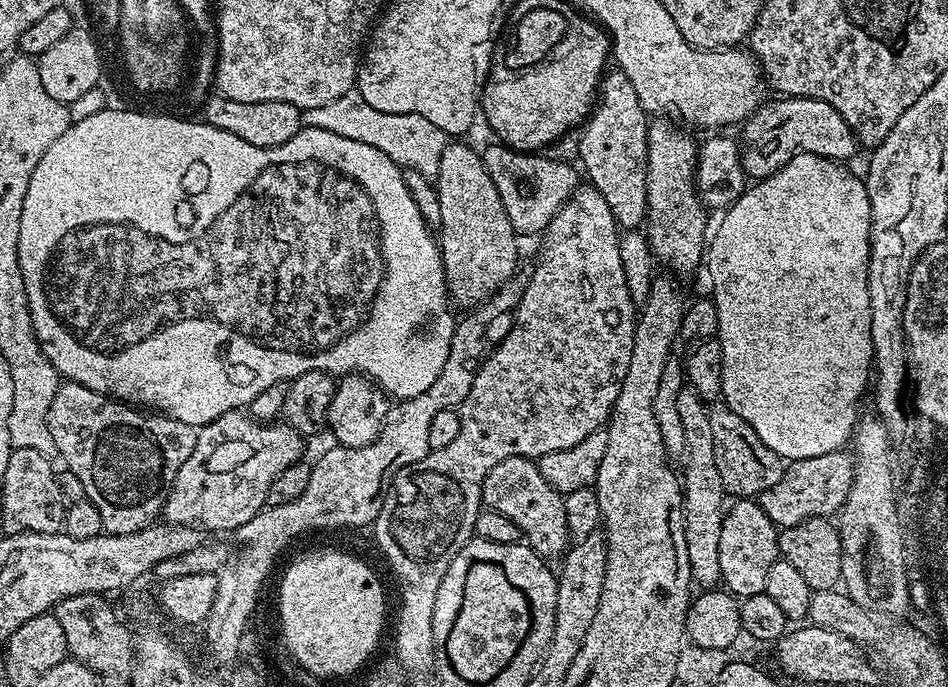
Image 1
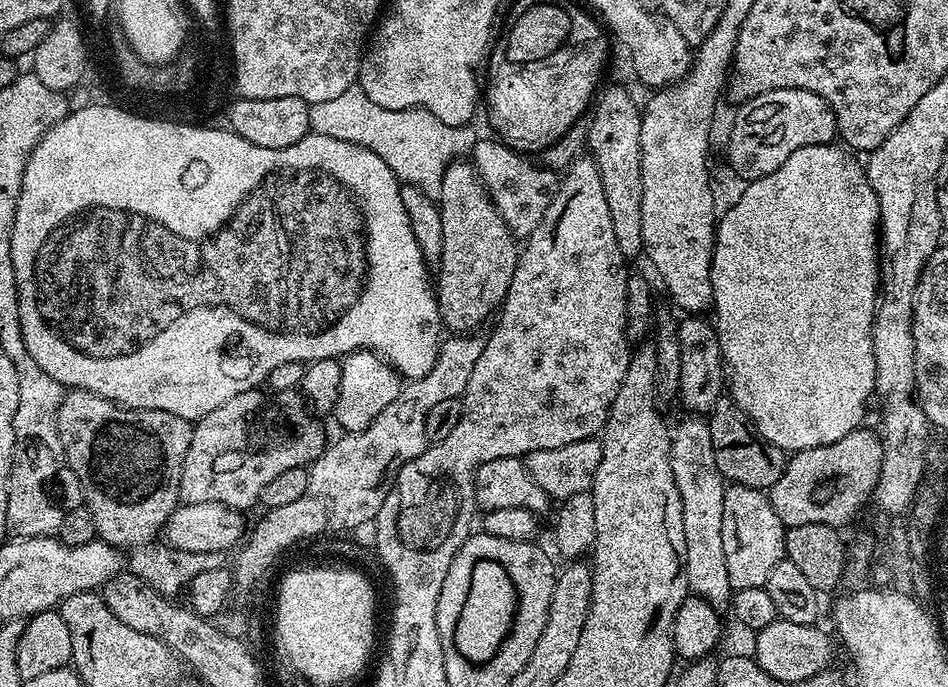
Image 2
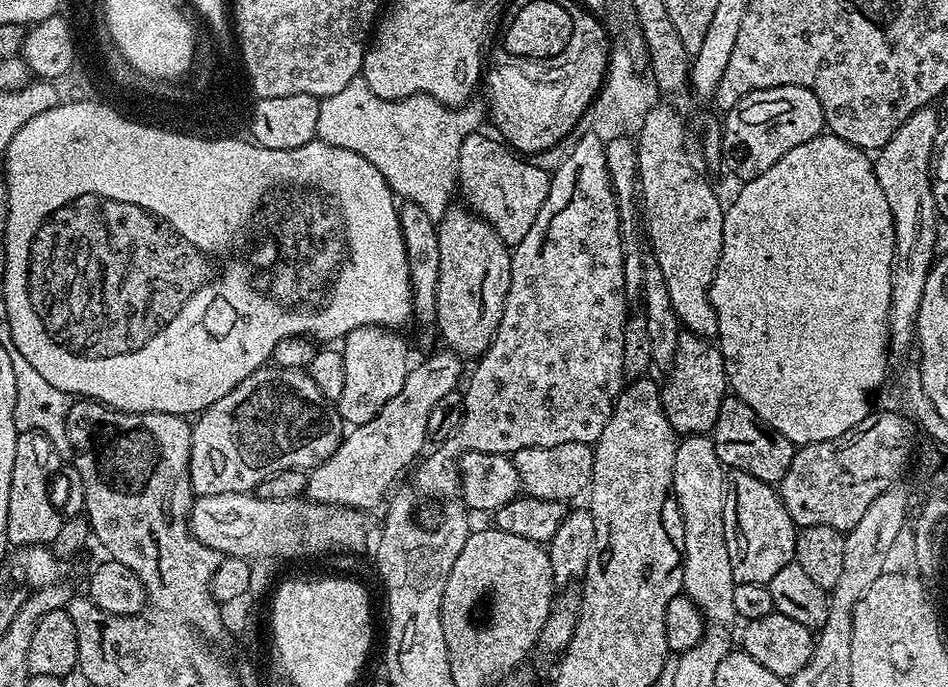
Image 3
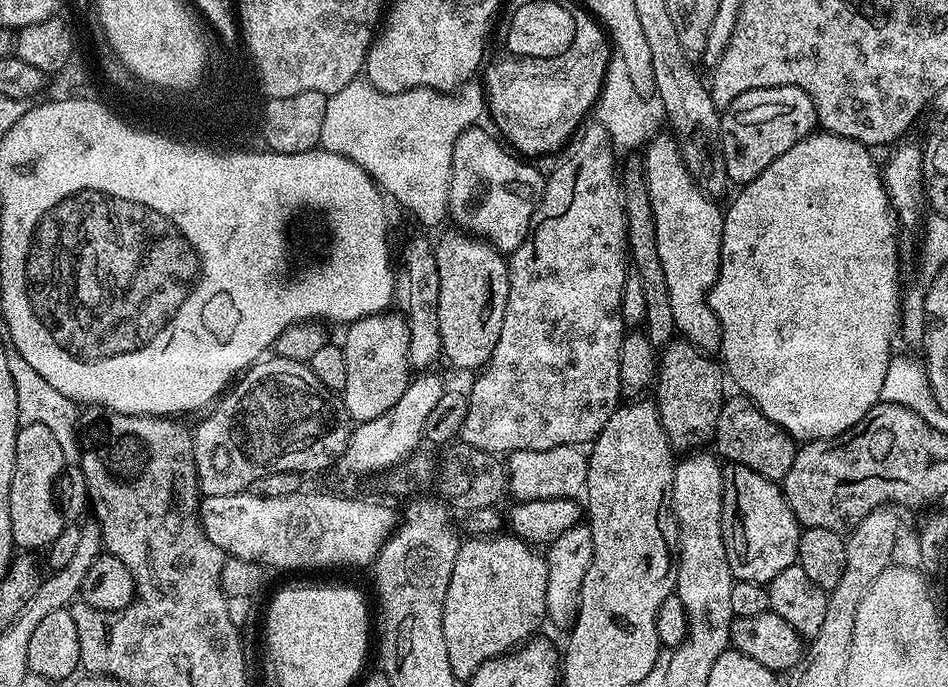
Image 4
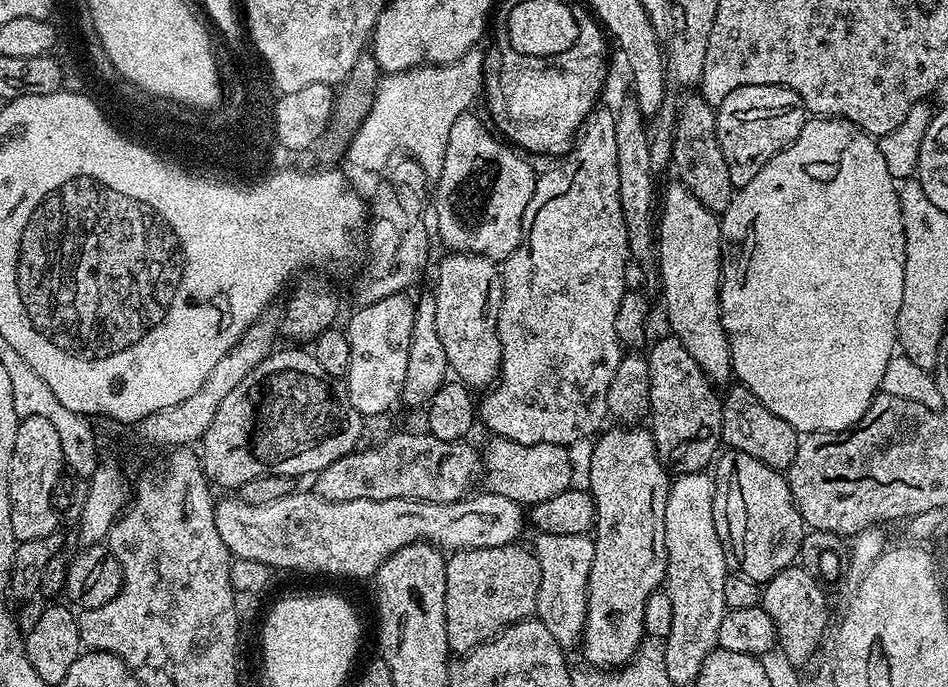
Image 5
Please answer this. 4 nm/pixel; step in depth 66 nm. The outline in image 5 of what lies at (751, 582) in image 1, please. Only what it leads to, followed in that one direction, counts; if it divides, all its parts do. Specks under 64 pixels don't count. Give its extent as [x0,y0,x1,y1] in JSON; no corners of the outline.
[714,450,806,582]

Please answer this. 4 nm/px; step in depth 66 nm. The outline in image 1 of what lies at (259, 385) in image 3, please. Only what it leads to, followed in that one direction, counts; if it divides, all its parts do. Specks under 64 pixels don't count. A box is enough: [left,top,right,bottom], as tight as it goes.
[163,410,305,533]

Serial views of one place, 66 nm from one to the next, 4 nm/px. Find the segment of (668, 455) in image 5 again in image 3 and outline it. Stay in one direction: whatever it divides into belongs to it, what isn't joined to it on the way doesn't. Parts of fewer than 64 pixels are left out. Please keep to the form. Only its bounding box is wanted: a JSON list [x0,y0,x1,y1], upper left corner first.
[660,334,729,437]

